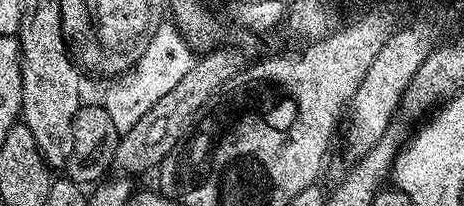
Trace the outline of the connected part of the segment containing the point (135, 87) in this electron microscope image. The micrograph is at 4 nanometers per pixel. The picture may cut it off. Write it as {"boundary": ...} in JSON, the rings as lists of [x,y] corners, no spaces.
{"boundary":[[[164,19],[149,40],[148,47],[134,66],[134,70],[127,74],[128,79],[121,78],[122,81],[112,86],[107,91],[105,99],[102,99],[102,106],[110,115],[118,133],[120,135],[128,133],[158,100],[174,89],[175,85],[188,74],[195,60],[195,52],[183,39],[173,20]]]}

